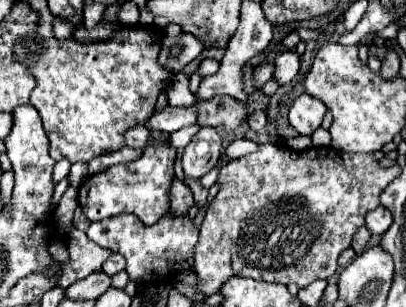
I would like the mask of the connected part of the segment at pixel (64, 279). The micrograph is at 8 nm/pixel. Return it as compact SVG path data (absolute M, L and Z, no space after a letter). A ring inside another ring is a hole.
M71 228L67 232L67 238L69 238L67 248L69 248L69 254L71 254L71 262L61 264L61 270L59 270L59 276L57 276L57 286L61 286L61 288L67 288L67 286L71 286L73 282L77 282L85 276L99 272L103 262L111 254L109 250L91 242L87 238L87 234L79 232L77 228Z

